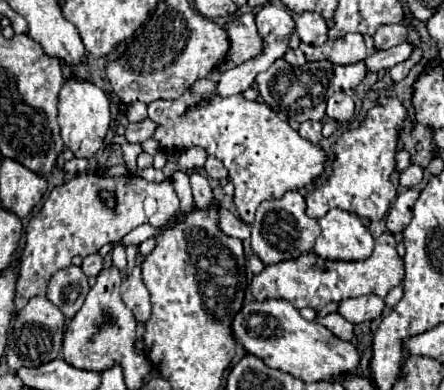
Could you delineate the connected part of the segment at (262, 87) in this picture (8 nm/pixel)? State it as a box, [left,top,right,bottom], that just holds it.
[255,57,367,123]

